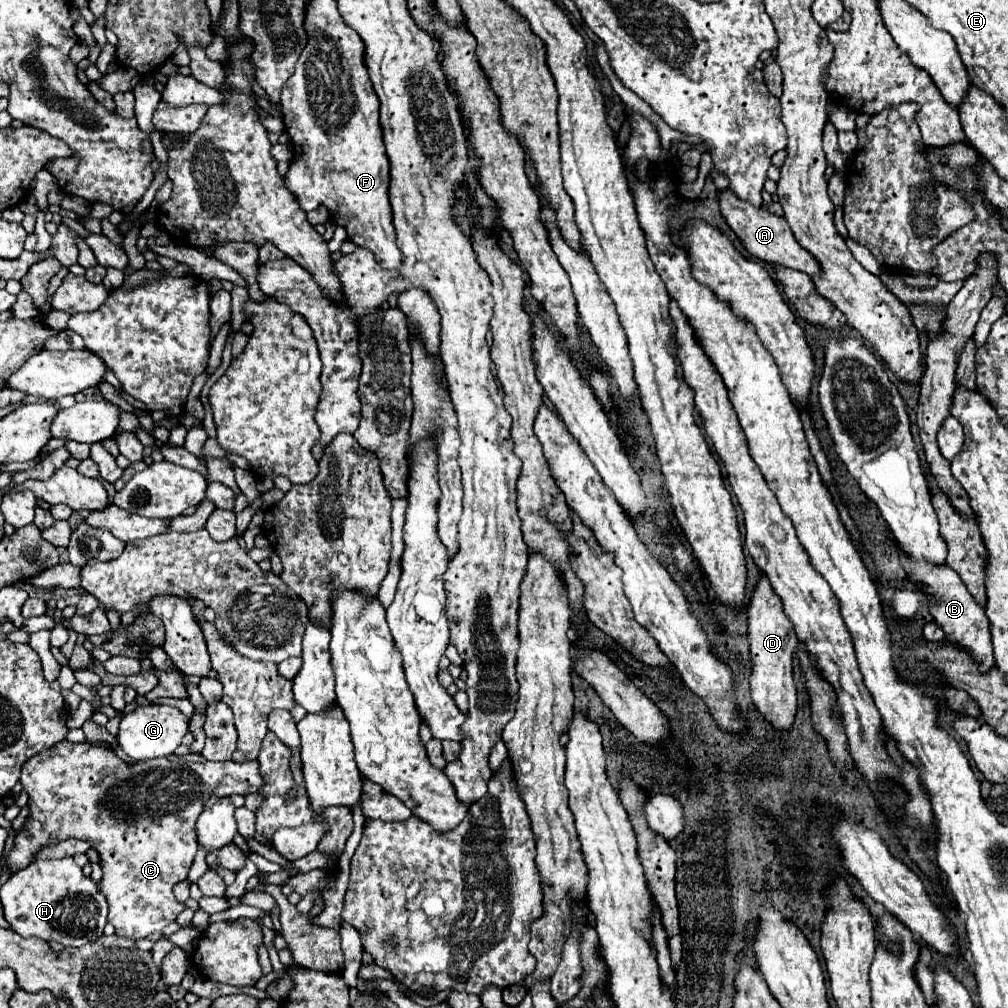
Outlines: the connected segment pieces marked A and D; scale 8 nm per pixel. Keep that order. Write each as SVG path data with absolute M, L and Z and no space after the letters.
M730 189L718 191L718 203L720 203L720 211L722 211L726 223L736 233L736 237L748 249L750 255L754 255L758 259L764 259L768 263L776 263L776 265L782 265L782 267L802 271L802 273L806 273L810 277L820 273L818 261L814 261L814 257L810 253L806 253L806 249L802 249L798 245L798 241L794 239L794 235L792 235L792 231L788 227L788 221L784 217L776 217L764 207L754 207L748 201L738 199L736 193L732 193Z
M762 575L750 607L748 607L748 641L750 641L750 655L752 655L752 677L750 677L750 691L756 709L778 729L788 729L794 723L796 715L796 685L792 679L792 655L798 645L794 637L794 627L790 625L788 617L782 613L782 601L768 585L766 577Z

